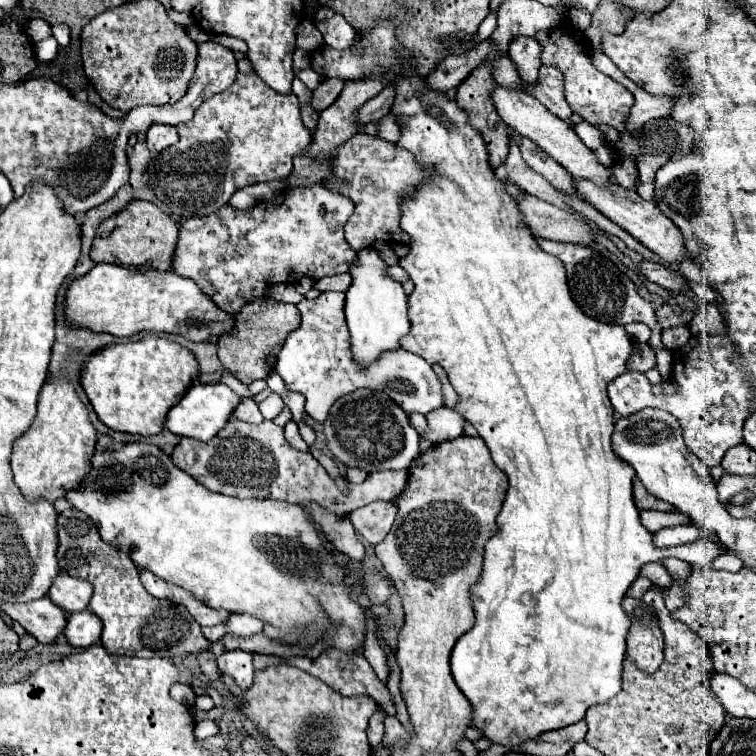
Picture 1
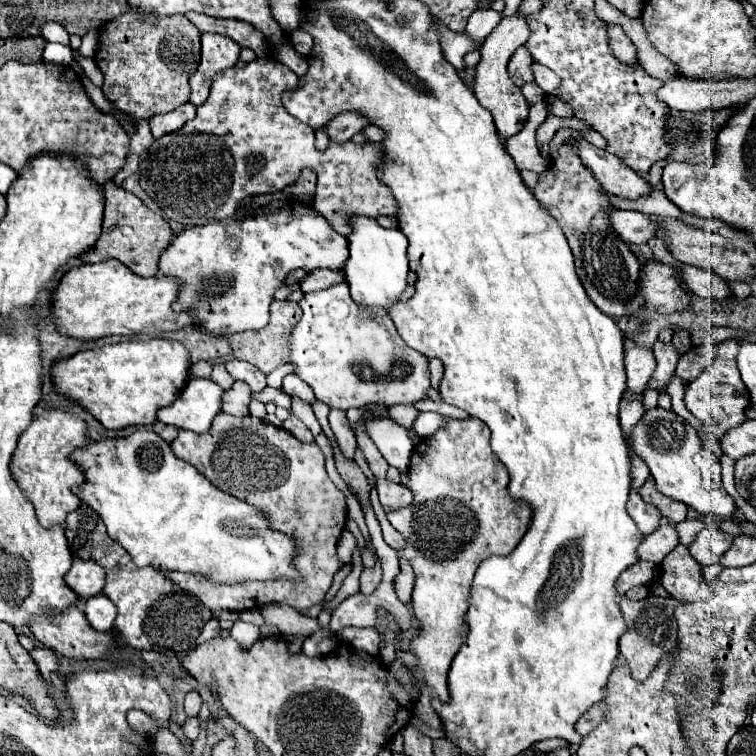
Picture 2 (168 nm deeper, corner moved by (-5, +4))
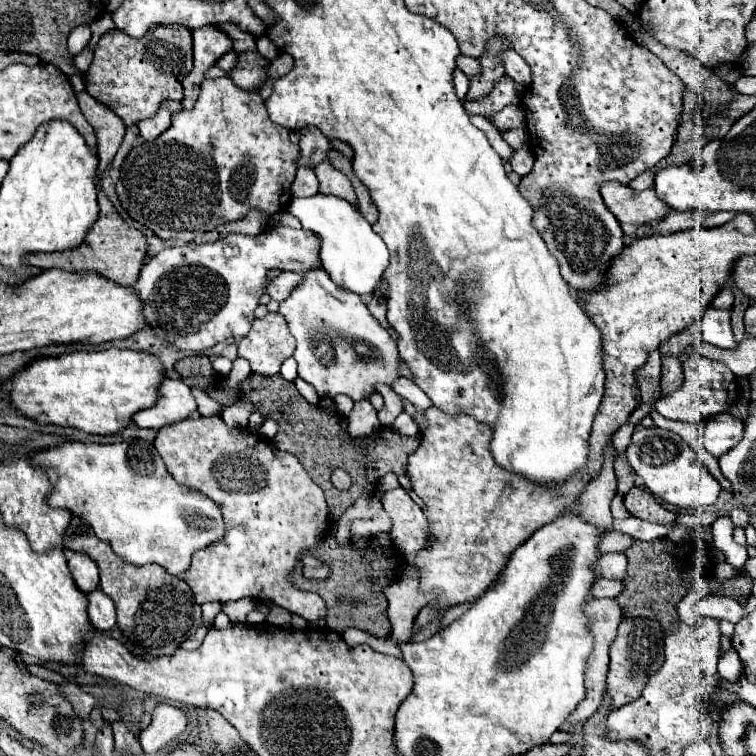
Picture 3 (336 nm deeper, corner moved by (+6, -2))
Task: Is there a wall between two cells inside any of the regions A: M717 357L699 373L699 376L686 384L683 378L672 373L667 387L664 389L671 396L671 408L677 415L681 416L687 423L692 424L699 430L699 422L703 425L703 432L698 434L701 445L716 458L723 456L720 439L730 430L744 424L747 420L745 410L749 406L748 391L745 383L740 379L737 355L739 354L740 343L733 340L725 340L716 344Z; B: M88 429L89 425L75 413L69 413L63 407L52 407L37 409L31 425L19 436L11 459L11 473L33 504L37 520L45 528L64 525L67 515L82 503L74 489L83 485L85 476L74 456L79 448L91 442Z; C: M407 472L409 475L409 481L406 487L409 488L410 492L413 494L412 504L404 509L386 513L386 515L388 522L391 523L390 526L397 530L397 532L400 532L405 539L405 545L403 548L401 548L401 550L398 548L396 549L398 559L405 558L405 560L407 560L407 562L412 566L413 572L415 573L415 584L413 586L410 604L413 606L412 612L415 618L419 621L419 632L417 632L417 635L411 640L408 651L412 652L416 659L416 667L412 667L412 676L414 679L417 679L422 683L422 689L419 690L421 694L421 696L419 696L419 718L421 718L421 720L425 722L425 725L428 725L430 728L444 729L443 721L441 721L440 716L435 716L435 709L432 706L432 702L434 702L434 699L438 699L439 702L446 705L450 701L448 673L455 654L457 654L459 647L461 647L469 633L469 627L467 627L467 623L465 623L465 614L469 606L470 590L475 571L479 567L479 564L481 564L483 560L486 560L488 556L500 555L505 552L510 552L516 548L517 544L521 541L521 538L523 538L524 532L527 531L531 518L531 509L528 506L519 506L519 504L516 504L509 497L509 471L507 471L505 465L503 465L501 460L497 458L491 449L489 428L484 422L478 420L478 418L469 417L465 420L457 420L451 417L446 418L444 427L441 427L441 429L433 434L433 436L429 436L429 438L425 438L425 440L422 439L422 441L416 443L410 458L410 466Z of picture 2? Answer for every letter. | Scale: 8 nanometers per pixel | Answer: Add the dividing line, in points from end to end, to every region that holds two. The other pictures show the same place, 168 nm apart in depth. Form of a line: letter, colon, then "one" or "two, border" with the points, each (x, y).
A: two, border (687, 384), (684, 387), (683, 402), (686, 408), (699, 421)
B: one
C: one

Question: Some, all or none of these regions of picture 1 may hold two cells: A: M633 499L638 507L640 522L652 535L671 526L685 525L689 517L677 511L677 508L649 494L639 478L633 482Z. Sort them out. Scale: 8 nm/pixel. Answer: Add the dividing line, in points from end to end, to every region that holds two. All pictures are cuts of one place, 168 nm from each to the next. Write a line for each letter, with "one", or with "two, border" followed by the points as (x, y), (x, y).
A: two, border (638, 510), (657, 510), (676, 511)

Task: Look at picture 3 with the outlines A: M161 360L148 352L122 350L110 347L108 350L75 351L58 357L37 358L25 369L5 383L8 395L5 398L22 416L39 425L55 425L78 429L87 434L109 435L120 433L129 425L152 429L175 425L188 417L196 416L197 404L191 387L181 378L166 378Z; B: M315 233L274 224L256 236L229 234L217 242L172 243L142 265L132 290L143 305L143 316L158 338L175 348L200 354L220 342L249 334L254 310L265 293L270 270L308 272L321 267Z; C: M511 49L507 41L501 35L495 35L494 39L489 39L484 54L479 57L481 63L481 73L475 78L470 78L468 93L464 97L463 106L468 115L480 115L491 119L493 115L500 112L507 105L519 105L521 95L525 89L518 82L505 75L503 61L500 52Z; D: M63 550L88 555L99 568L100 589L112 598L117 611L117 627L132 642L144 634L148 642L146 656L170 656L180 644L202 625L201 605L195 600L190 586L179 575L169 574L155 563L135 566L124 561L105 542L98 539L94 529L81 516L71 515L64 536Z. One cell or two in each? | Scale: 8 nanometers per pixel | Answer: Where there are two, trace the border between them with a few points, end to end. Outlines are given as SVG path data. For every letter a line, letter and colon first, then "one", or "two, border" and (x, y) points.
A: two, border (164, 376), (160, 380), (155, 401), (131, 416), (133, 424)
B: one
C: two, border (505, 75), (483, 97), (478, 100), (464, 102)
D: one

